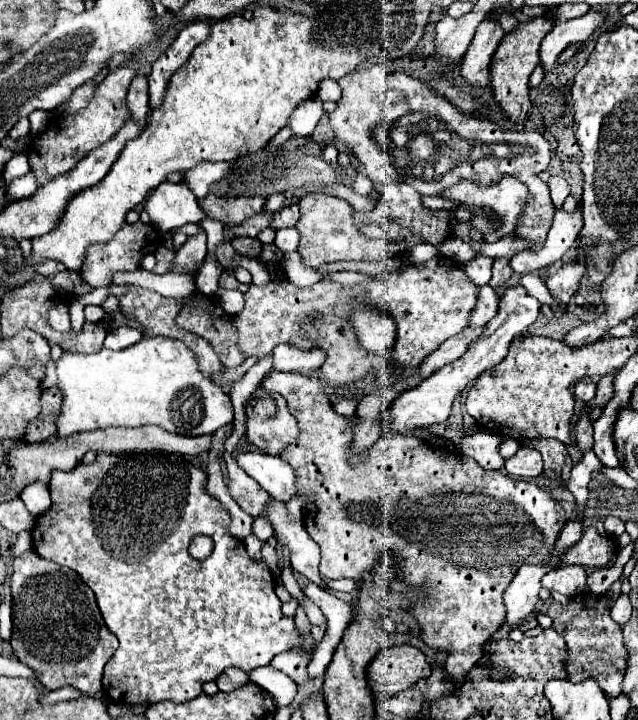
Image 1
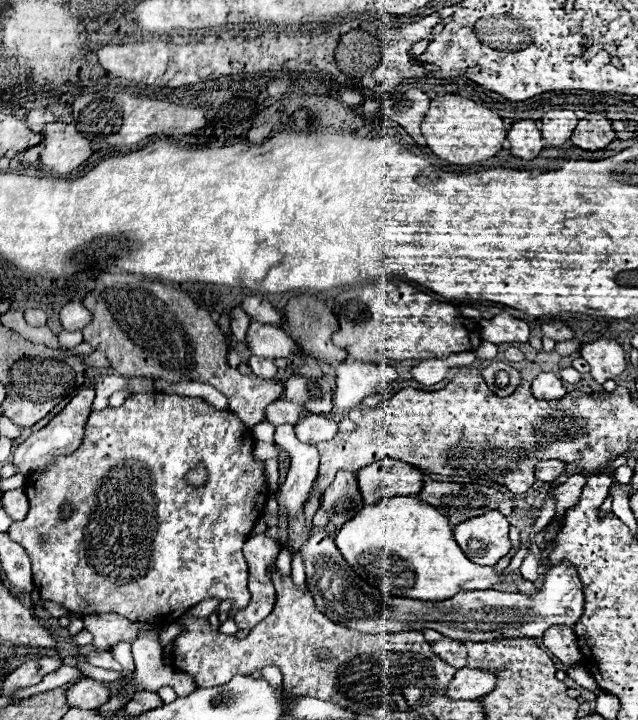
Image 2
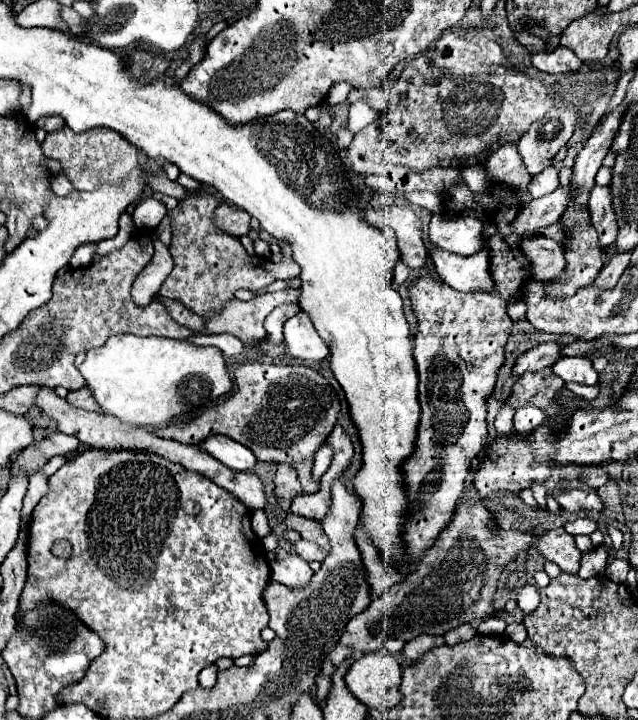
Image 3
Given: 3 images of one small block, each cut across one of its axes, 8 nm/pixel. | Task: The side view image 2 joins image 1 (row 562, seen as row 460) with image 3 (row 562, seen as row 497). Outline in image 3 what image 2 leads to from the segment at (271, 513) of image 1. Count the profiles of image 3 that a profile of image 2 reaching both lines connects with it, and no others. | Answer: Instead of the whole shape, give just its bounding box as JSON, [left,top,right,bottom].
[270,552,314,588]

